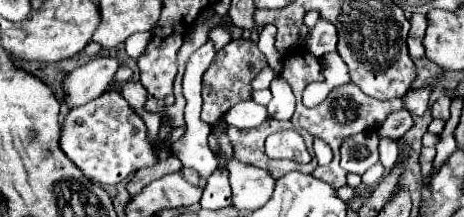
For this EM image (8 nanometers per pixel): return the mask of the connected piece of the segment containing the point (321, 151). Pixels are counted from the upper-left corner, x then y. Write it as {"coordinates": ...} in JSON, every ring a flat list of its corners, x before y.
{"coordinates":[[318,138,314,140,314,152,316,152,316,158,318,158,318,162,320,162,322,166,332,160,332,150,330,150,330,146,324,144,324,142,318,140]]}

